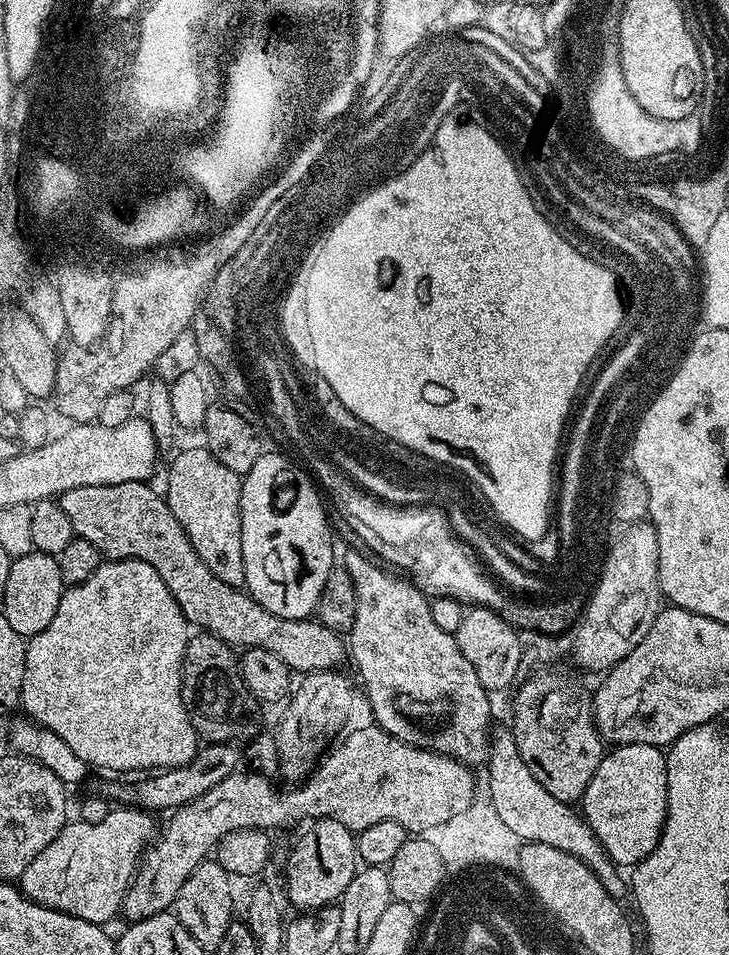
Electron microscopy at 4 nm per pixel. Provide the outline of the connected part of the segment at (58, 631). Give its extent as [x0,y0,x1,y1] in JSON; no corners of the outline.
[20,559,198,772]

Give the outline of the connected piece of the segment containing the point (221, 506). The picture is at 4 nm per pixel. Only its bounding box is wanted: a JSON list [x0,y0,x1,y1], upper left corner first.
[166,446,246,590]

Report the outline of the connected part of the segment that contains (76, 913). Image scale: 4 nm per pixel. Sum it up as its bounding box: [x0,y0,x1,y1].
[18,806,154,926]

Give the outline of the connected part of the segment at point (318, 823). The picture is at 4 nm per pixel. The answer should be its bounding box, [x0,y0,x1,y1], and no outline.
[284,820,358,910]

